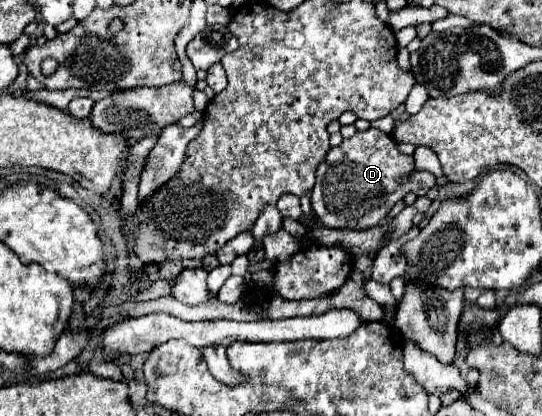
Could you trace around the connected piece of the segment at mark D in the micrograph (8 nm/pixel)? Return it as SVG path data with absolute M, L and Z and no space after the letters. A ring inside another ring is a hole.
M370 127L368 131L358 131L354 137L344 139L342 145L332 147L324 161L318 165L316 171L316 185L312 189L312 209L316 213L316 219L330 229L370 229L376 227L396 205L402 201L402 197L408 191L414 191L416 195L426 195L434 187L434 175L428 171L418 171L414 167L414 157L404 155L398 151L396 143L390 135L382 133L380 129Z

